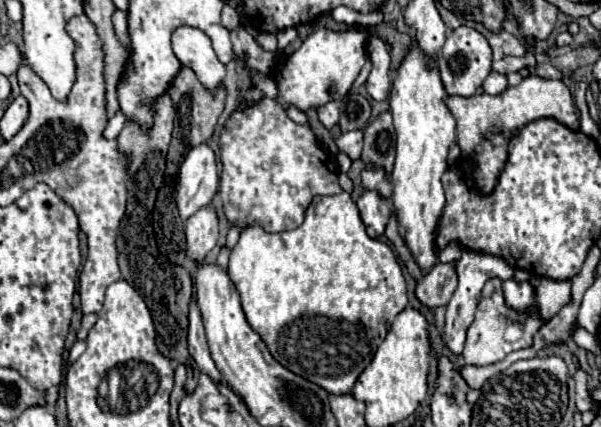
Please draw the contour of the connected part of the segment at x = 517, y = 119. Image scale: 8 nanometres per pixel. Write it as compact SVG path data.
M535 73L527 75L517 87L507 87L499 95L477 93L471 97L447 97L445 103L457 121L457 143L461 147L461 155L475 161L473 175L477 187L483 193L489 193L495 187L497 177L507 161L509 135L513 135L523 125L541 117L553 117L569 129L579 131L579 117L575 113L569 87L559 79L543 79Z

